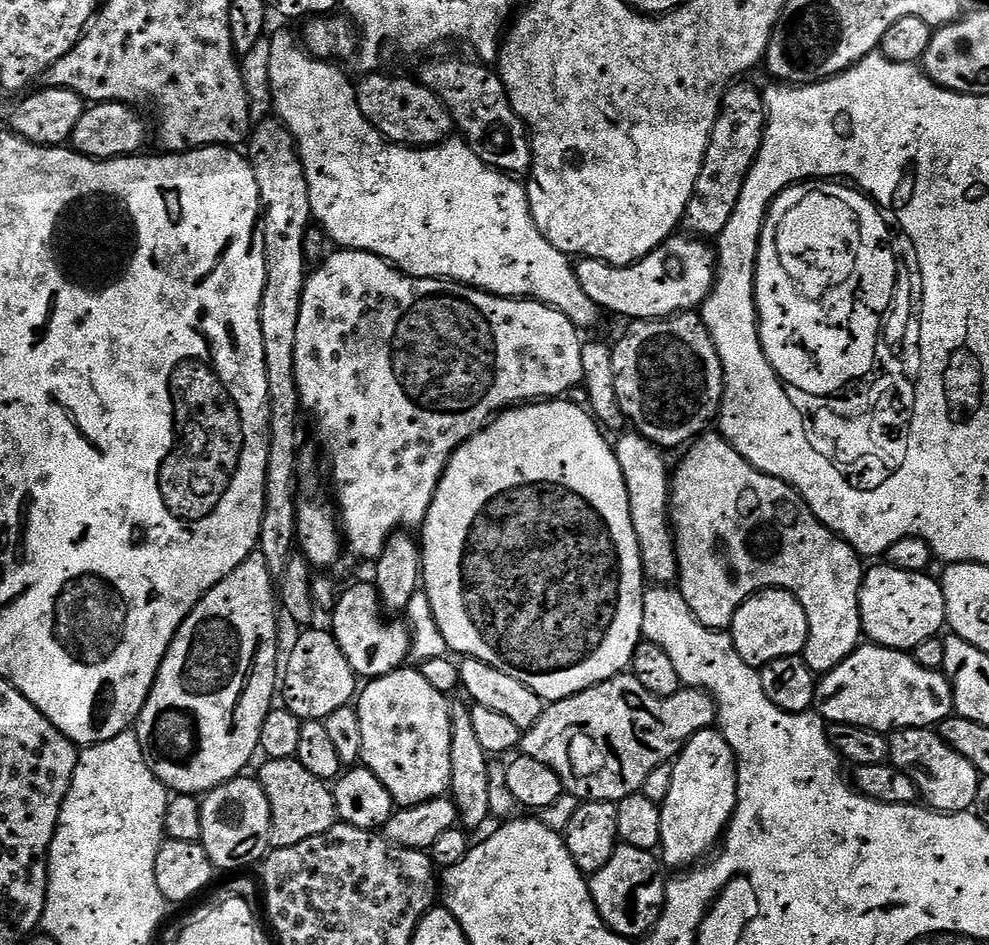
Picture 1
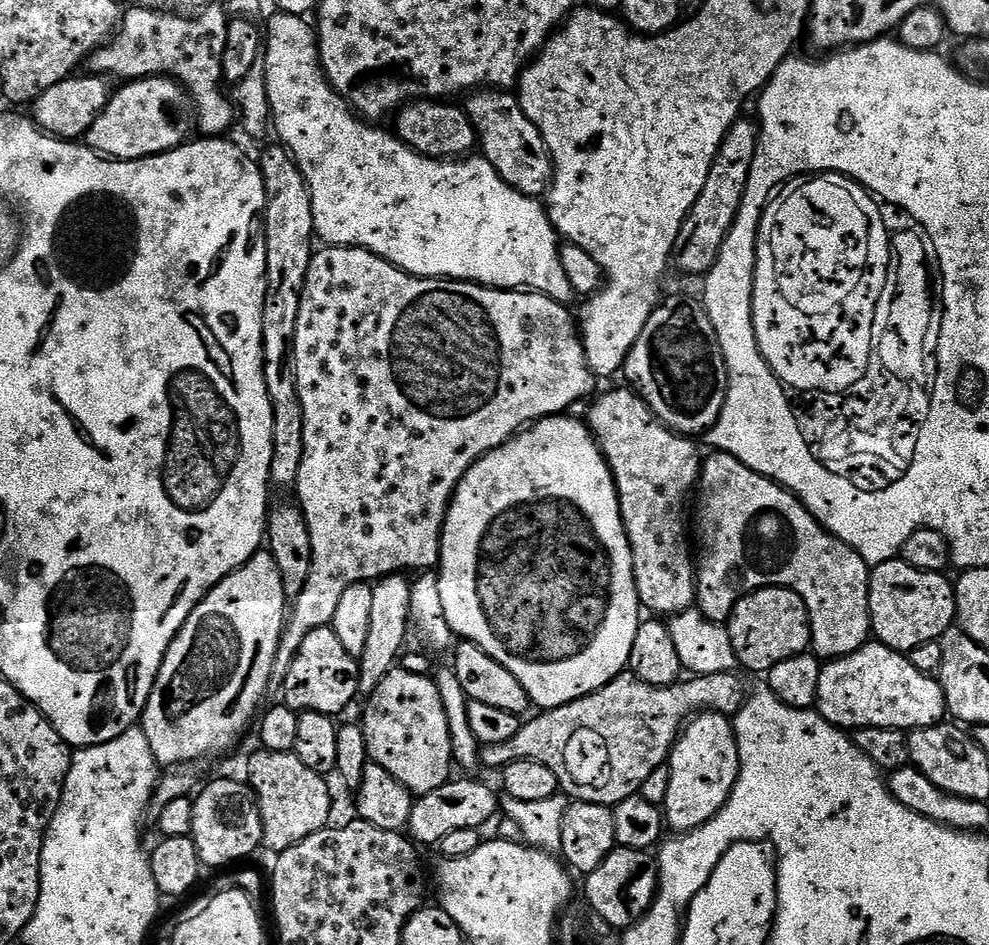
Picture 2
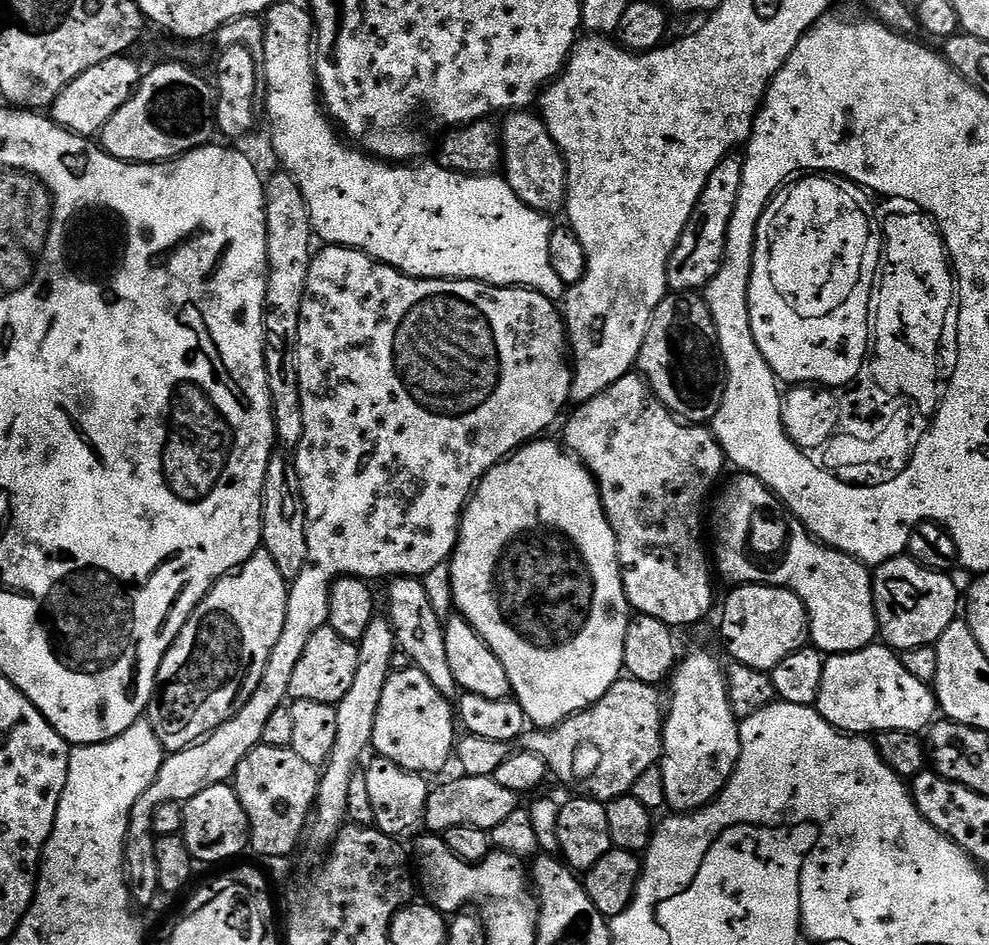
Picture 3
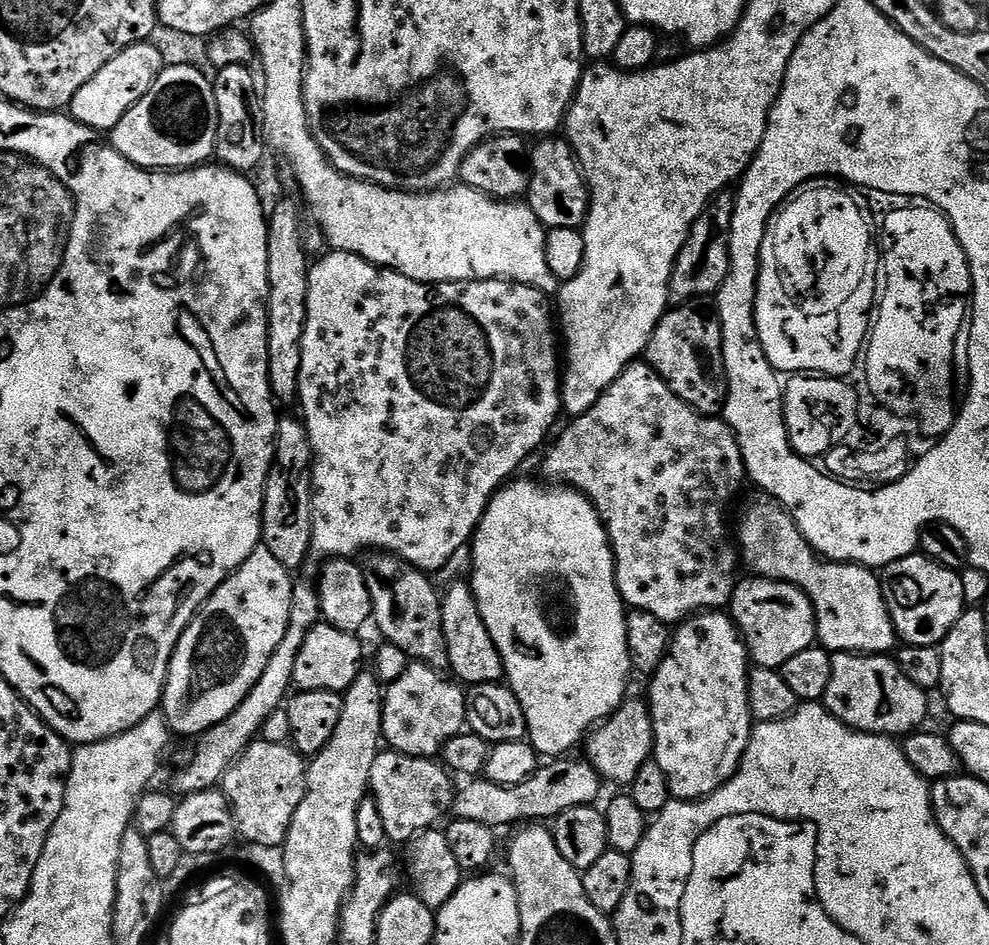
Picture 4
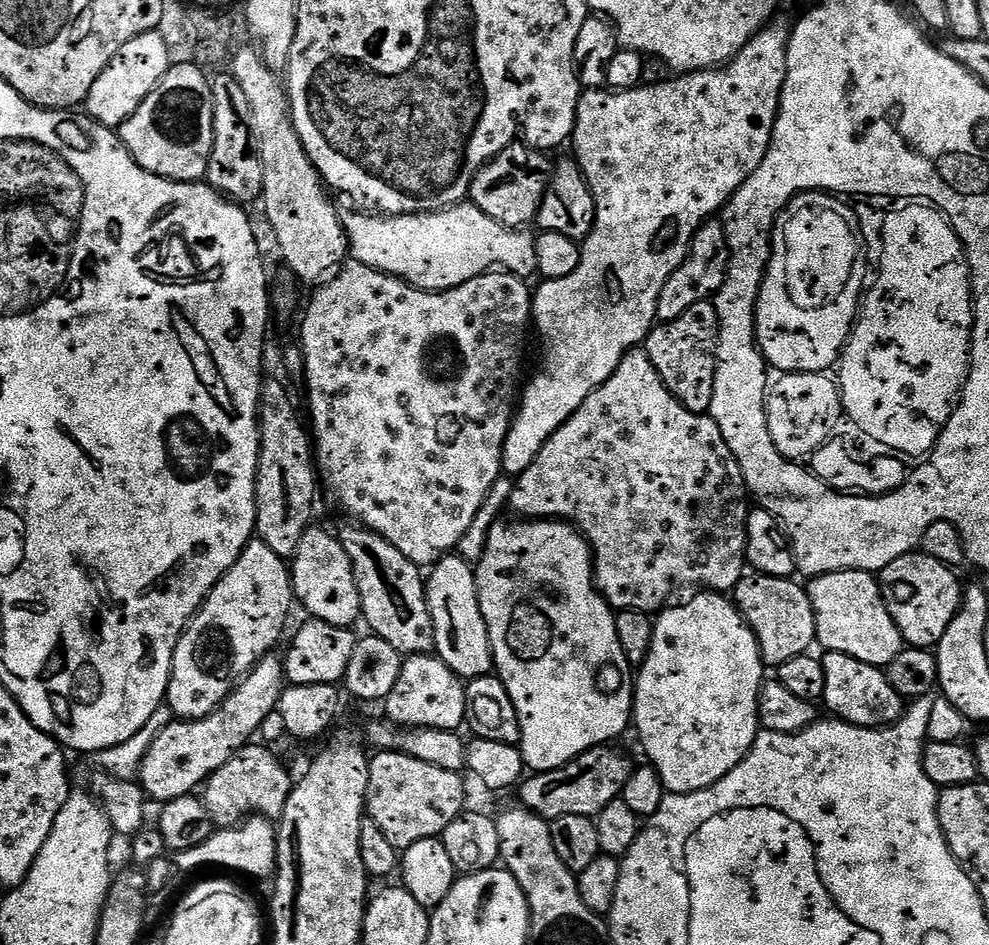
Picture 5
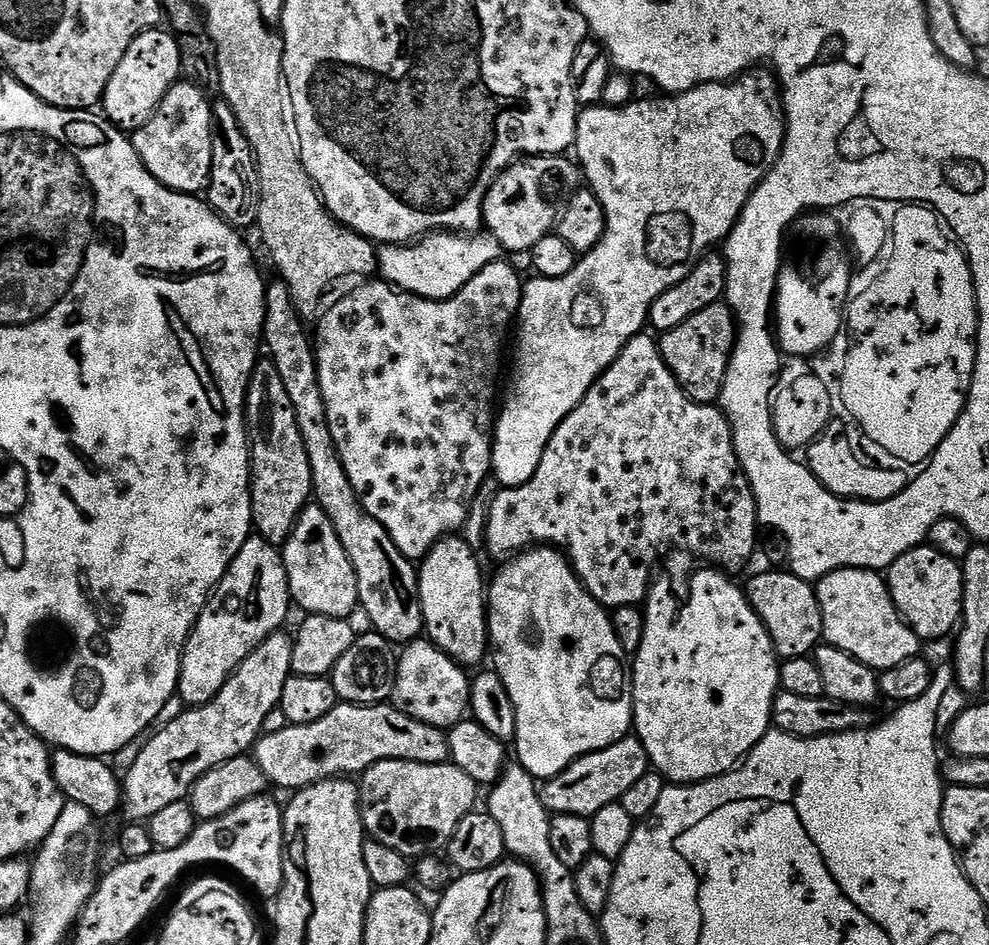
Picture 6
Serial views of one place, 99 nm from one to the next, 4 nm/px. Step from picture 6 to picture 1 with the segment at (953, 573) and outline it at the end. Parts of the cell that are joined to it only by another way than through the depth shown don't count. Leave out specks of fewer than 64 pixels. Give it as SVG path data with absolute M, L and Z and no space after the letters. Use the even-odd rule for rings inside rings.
M891 566L883 567L869 567L864 573L864 581L860 587L860 627L863 635L873 644L901 650L914 649L922 642L939 637L940 627L943 629L948 619L941 581L931 580L931 575L923 572L907 572Z

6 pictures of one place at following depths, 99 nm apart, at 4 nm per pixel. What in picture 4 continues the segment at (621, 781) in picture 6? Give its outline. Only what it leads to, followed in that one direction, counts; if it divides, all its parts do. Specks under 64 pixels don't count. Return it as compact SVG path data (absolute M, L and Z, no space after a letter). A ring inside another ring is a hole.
M556 758L545 763L536 769L533 776L526 778L526 782L518 782L518 786L498 786L483 778L469 779L465 783L468 785L455 793L451 815L458 820L482 822L494 830L501 830L507 824L548 822L574 806L595 805L602 787L600 775L592 769L587 759L568 759L572 758Z

